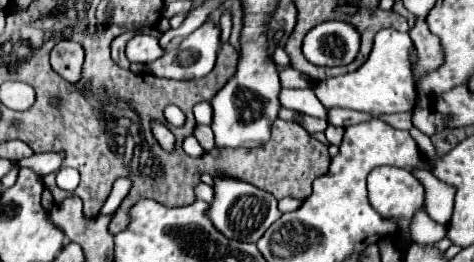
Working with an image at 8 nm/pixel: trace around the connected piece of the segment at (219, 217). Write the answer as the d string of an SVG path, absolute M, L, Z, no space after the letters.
M213 176L213 190L215 198L205 214L213 222L213 226L229 240L257 242L265 234L265 230L281 216L275 196L261 188L255 188L253 184L247 184L245 180L229 176Z

